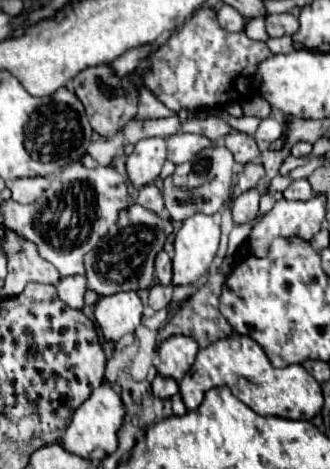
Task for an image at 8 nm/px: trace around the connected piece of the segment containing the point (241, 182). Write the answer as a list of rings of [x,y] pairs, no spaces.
[[[248,163],[238,173],[238,187],[242,191],[248,191],[248,189],[256,187],[262,177],[264,177],[264,167],[260,163]]]

